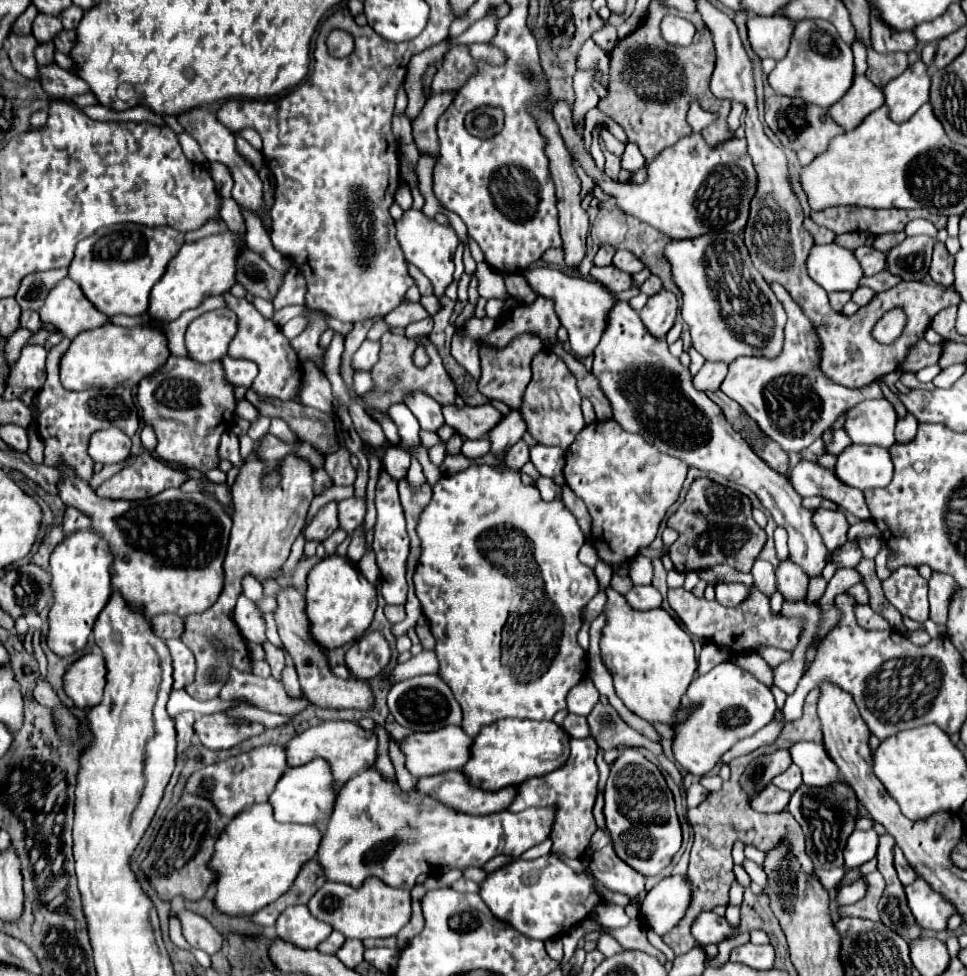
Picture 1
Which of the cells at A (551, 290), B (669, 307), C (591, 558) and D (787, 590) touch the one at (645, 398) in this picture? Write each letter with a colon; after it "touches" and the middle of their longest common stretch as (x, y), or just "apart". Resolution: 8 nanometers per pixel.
A: touches (606, 327)
B: touches (648, 329)
C: apart
D: touches (799, 568)

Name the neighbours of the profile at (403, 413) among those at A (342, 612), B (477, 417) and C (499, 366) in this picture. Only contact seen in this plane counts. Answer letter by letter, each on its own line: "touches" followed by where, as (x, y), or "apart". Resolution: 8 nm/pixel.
A: apart
B: apart
C: apart

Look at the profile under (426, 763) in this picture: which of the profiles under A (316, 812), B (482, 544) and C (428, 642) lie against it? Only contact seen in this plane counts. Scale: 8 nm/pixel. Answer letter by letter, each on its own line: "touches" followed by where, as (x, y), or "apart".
A: apart
B: touches (465, 733)
C: apart

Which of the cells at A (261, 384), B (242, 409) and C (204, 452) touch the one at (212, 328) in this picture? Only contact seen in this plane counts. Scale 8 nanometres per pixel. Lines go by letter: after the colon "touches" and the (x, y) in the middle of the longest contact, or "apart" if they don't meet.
A: touches (236, 327)
B: apart
C: touches (201, 363)

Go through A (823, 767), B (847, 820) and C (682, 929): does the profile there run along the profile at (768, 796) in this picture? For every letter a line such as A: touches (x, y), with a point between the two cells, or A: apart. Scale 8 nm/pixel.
A: apart
B: touches (789, 800)
C: touches (763, 812)

